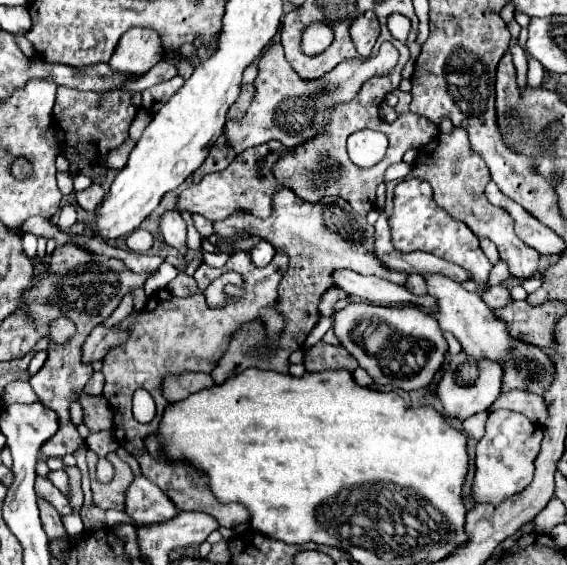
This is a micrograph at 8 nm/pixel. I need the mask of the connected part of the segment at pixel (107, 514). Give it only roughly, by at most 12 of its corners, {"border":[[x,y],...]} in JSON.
{"border":[[85,446],[75,453],[82,474],[83,507],[79,511],[85,533],[101,525],[131,523],[129,515],[101,509],[91,499],[91,480]]}

